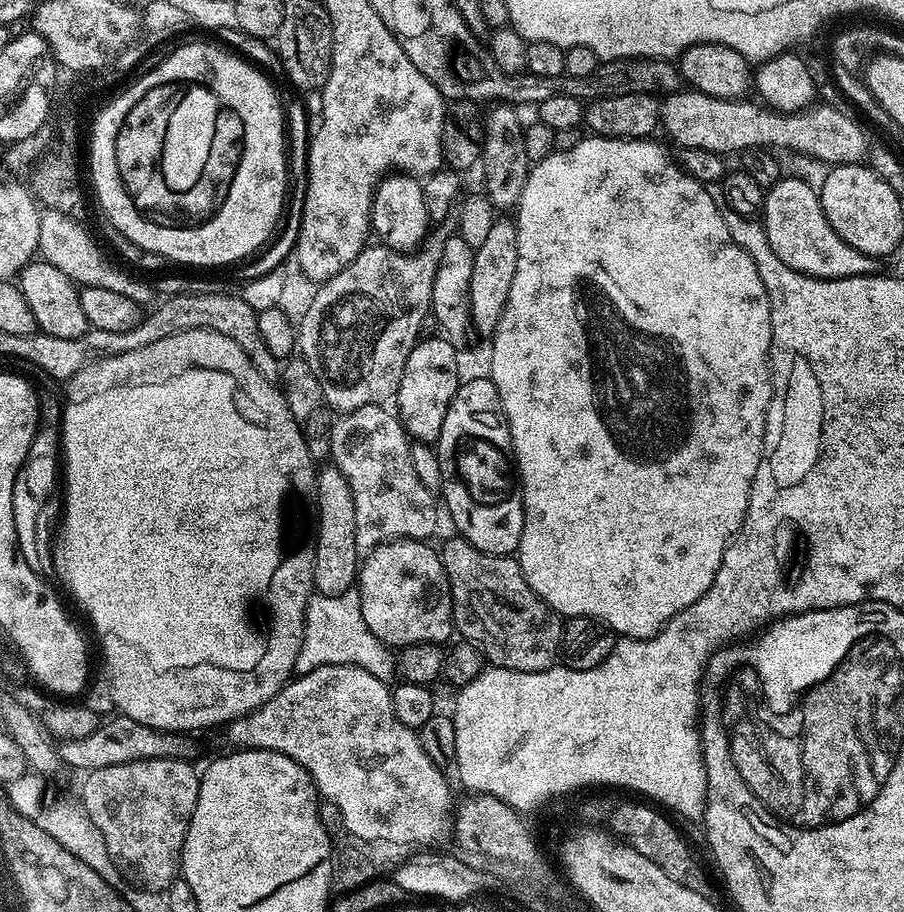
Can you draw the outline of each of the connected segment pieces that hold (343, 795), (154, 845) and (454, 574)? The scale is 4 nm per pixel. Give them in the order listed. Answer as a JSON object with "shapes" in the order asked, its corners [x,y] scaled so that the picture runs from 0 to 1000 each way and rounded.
{"shapes":[[[[386,728],[352,730],[352,735],[343,735],[337,741],[327,741],[315,750],[312,758],[303,761],[303,765],[299,765],[299,770],[294,770],[277,783],[264,785],[262,789],[256,791],[251,795],[250,802],[252,802],[252,811],[257,815],[256,819],[258,821],[289,820],[308,827],[316,827],[316,831],[330,836],[330,840],[337,842],[343,849],[343,853],[350,859],[351,870],[358,877],[369,879],[369,884],[374,884],[374,888],[378,888],[381,906],[386,906],[398,917],[425,918],[427,921],[437,922],[463,922],[465,924],[489,922],[492,918],[501,920],[502,885],[500,886],[500,864],[496,861],[494,853],[491,852],[494,851],[492,843],[486,842],[476,833],[471,822],[467,822],[467,814],[461,799],[450,798],[445,792],[440,792],[440,783],[436,783],[434,754],[426,747],[414,743],[414,739],[409,739],[396,730],[387,730]]],[[[200,831],[198,833],[154,833],[153,836],[139,836],[138,838],[127,838],[126,840],[117,840],[113,844],[104,844],[96,848],[92,852],[93,865],[86,868],[87,876],[93,878],[94,887],[101,890],[105,896],[106,902],[111,904],[113,908],[119,914],[119,921],[124,923],[125,930],[133,930],[137,938],[145,939],[145,944],[149,950],[149,955],[154,958],[154,962],[159,963],[160,970],[168,976],[181,976],[191,965],[199,961],[199,938],[201,936],[201,928],[204,927],[204,920],[206,919],[206,910],[210,906],[210,897],[215,893],[217,887],[217,880],[219,879],[219,866],[221,865],[221,853],[218,843],[212,843],[208,839],[207,832]]],[[[501,587],[501,592],[496,592],[491,596],[491,601],[486,602],[487,615],[491,622],[491,628],[496,635],[498,643],[498,651],[500,652],[500,679],[502,689],[506,694],[509,693],[514,703],[521,704],[535,716],[535,723],[545,732],[559,732],[560,735],[569,735],[570,737],[598,737],[605,732],[612,731],[616,727],[619,718],[619,701],[622,700],[622,691],[624,690],[621,677],[607,664],[602,657],[590,647],[582,638],[582,634],[575,624],[574,613],[566,610],[543,610],[537,605],[531,605],[523,596],[518,595],[512,588]]]]}

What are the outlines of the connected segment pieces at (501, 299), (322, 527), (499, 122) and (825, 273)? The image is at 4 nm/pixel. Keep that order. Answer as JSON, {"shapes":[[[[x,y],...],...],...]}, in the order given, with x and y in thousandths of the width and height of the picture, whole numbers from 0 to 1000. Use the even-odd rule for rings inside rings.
{"shapes":[[[[550,239],[542,248],[542,258],[533,264],[533,270],[524,274],[524,297],[520,300],[520,344],[522,359],[537,371],[543,370],[555,349],[558,338],[564,327],[564,309],[573,296],[573,257],[565,240]]],[[[371,511],[355,512],[350,520],[347,545],[347,578],[350,580],[350,606],[345,644],[353,652],[383,651],[396,636],[396,606],[394,604],[394,552],[387,537],[387,529]]],[[[548,113],[537,124],[534,160],[532,162],[531,188],[535,191],[537,212],[546,228],[555,231],[567,229],[575,220],[581,200],[584,198],[586,179],[580,167],[579,135],[573,129],[574,122],[562,113]],[[543,118],[543,120],[542,120]]],[[[864,194],[862,200],[846,209],[841,241],[856,279],[879,298],[926,307],[929,304],[958,303],[960,294],[967,299],[972,295],[973,289],[968,282],[946,274],[918,248],[904,207],[885,195]]]]}

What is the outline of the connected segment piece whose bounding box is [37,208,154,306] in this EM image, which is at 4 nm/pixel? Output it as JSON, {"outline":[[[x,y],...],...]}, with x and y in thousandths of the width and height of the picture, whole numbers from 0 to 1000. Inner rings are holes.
{"outline":[[[54,228],[45,231],[41,268],[43,284],[55,287],[55,292],[61,292],[63,296],[69,296],[69,300],[73,300],[73,305],[81,307],[88,316],[108,314],[112,318],[127,318],[129,322],[136,322],[150,333],[167,334],[168,325],[170,326],[169,313],[158,311],[157,308],[149,307],[144,299],[136,298],[131,291],[123,289],[115,282],[114,274],[102,264],[101,257],[86,242],[80,240],[84,239],[73,232]]]}

